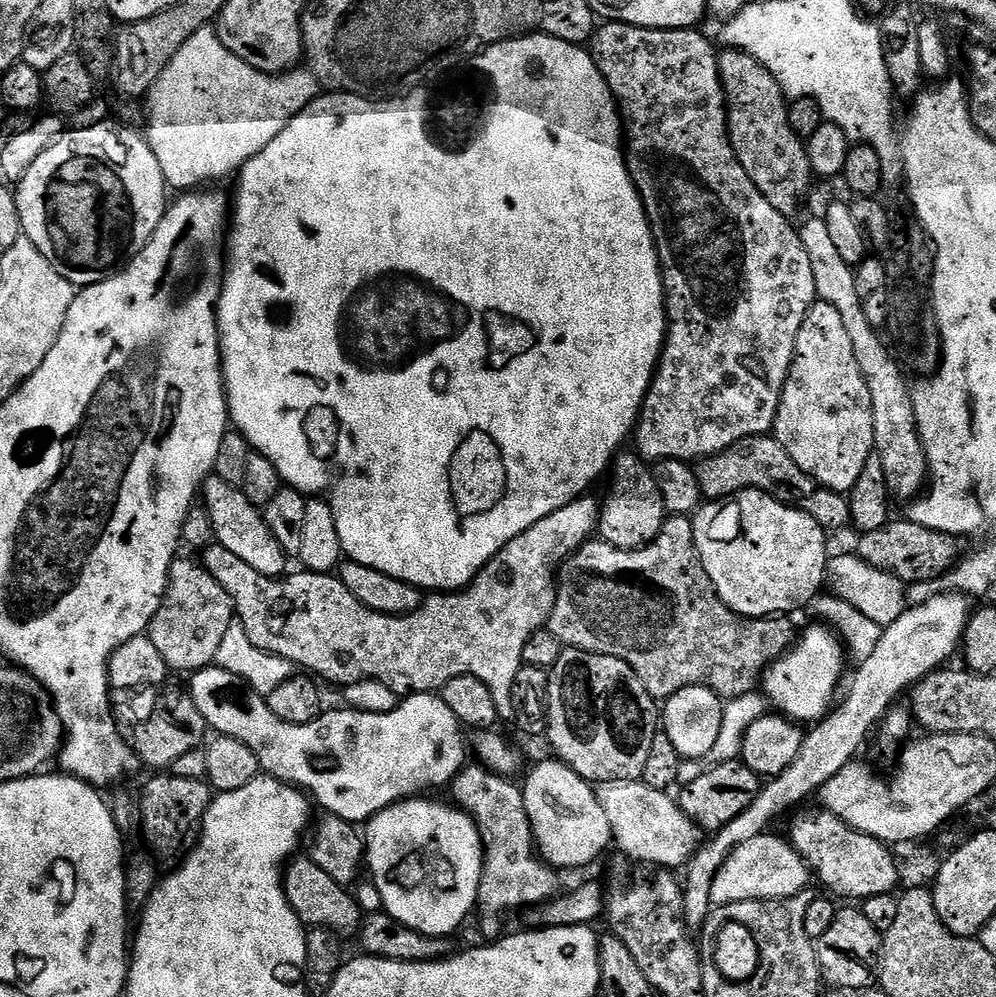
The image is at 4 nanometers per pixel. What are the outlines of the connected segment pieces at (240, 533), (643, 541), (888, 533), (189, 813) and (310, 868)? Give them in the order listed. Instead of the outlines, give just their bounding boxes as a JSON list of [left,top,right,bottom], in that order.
[[202,474,290,578],[599,450,666,550],[854,518,962,586],[138,774,214,852],[282,859,362,938]]

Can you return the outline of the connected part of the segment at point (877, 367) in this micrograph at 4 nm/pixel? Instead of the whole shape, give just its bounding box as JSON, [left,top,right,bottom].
[798,218,929,502]

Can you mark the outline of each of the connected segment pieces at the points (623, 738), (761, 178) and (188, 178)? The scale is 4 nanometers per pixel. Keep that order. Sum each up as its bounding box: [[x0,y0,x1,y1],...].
[[546,648,658,786],[719,50,814,217],[146,26,321,190]]

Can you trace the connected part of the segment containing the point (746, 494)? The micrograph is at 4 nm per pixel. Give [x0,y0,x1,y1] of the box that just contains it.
[691,488,830,618]

